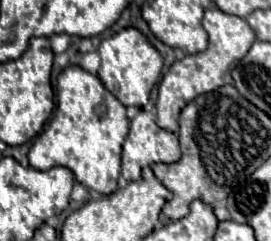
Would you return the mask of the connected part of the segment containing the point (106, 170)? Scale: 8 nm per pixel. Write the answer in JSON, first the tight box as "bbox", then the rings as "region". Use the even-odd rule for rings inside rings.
{"bbox":[28,66,130,196],"region":[[[68,66],[58,76],[56,92],[58,92],[56,114],[32,144],[28,152],[30,166],[34,170],[50,170],[54,166],[64,166],[72,170],[76,182],[86,186],[90,192],[110,196],[118,188],[120,152],[122,142],[130,128],[126,108],[104,88],[98,76],[82,70],[80,66]],[[102,102],[108,106],[108,116],[104,118],[96,114],[96,108]]]}

